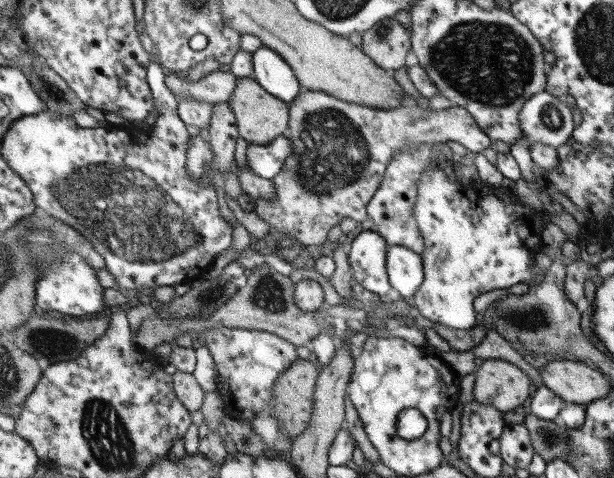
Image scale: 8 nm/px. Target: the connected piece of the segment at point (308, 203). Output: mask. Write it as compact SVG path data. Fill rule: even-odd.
M303 89L290 106L290 128L287 130L287 138L291 140L293 156L288 157L286 167L282 167L280 174L273 178L278 190L276 197L258 199L258 202L254 203L254 210L262 220L270 224L271 232L296 236L304 246L324 244L328 240L330 230L344 218L352 218L357 223L368 218L368 205L380 188L387 166L392 164L396 152L417 148L423 144L454 141L476 154L491 148L493 142L470 111L458 105L442 110L416 106L376 109L361 103L346 102L326 91Z

